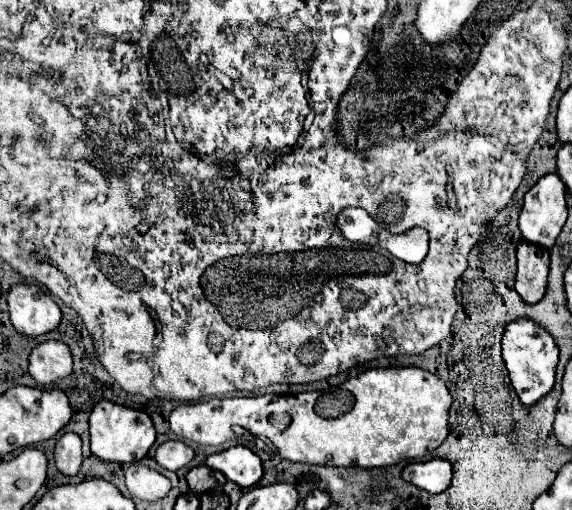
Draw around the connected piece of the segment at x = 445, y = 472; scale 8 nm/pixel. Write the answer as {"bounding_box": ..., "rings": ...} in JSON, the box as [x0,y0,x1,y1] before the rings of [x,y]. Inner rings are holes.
{"bounding_box":[402,460,452,494],"rings":[[[428,460],[428,462],[414,462],[408,464],[402,472],[406,482],[430,492],[440,494],[450,486],[452,480],[452,464],[448,460]]]}

